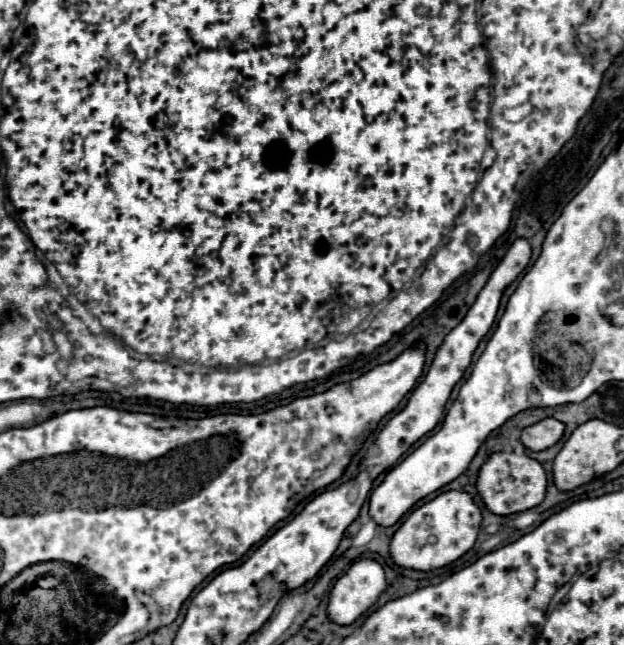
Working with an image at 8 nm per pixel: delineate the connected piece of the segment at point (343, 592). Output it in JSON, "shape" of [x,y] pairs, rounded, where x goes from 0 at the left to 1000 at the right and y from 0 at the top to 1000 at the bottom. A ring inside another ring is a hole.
{"shape":[[[577,868],[535,905],[526,955],[538,967],[564,967],[619,912],[615,881],[599,868]]]}

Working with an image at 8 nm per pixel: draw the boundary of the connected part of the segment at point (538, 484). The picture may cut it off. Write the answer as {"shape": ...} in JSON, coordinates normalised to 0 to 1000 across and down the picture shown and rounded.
{"shape":[[[795,701],[772,719],[766,744],[763,744],[763,760],[772,781],[795,800],[843,794],[849,788],[859,788],[872,775],[875,732],[862,713],[846,710],[843,704]]]}

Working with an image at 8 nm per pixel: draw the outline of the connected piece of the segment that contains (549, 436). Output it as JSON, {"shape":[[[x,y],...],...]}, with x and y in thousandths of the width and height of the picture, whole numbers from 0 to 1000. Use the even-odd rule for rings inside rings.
{"shape":[[[872,648],[862,657],[840,664],[833,682],[846,698],[865,701],[865,698],[888,691],[904,676],[904,664],[907,660],[894,654],[891,648]]]}

